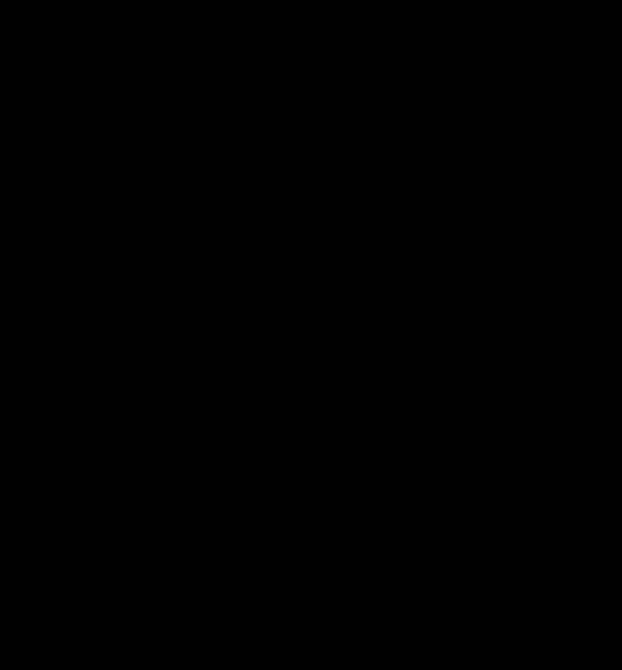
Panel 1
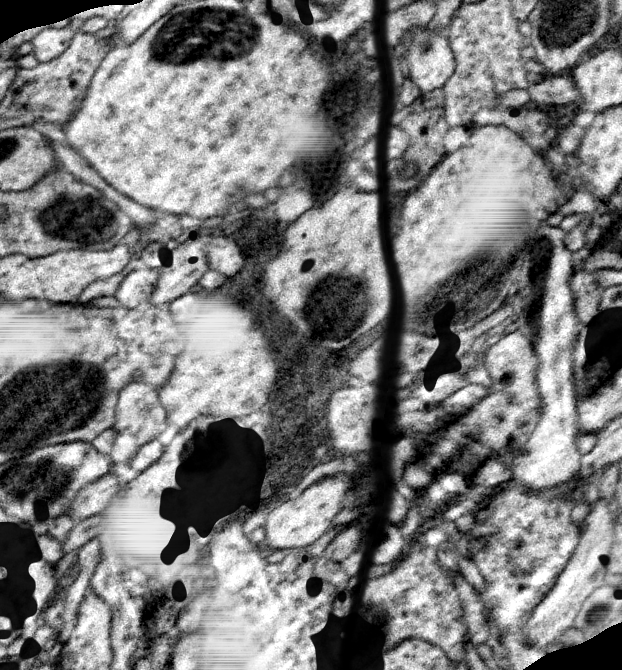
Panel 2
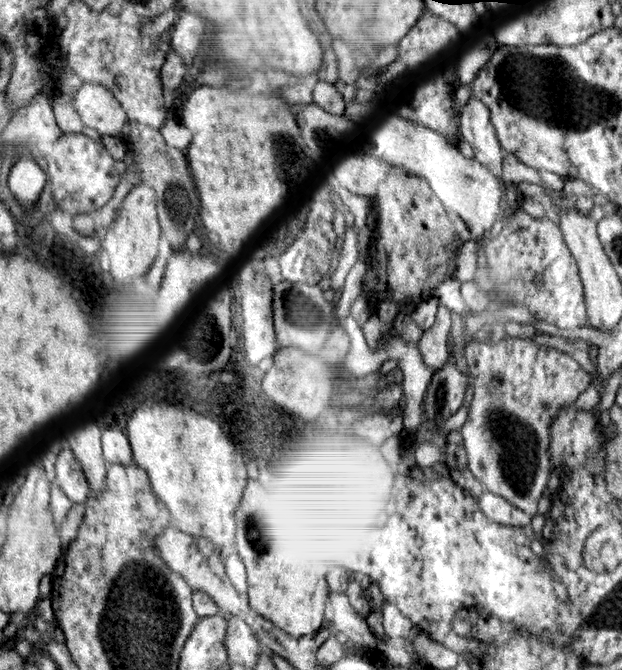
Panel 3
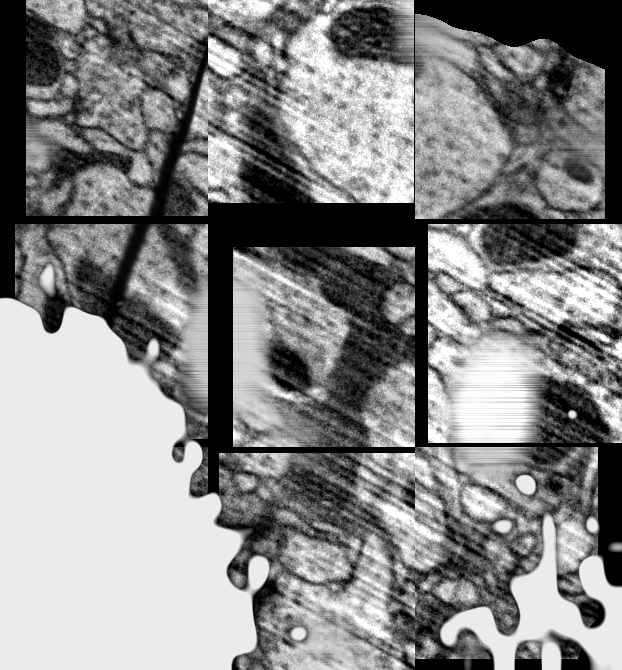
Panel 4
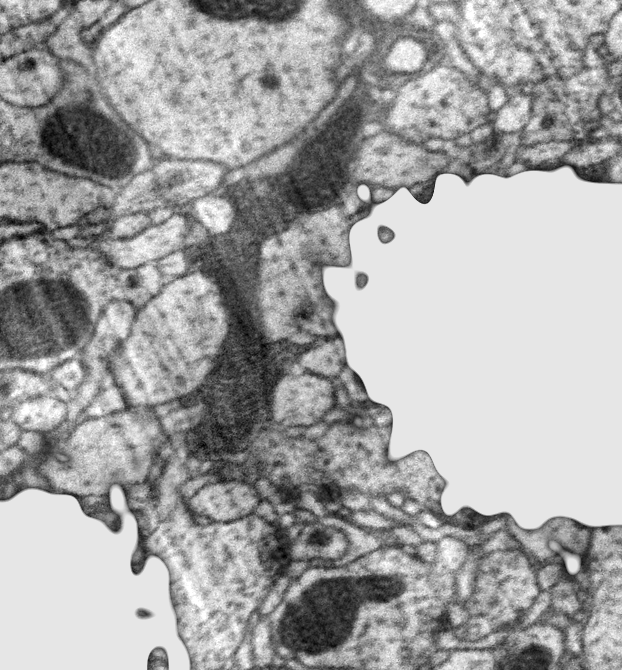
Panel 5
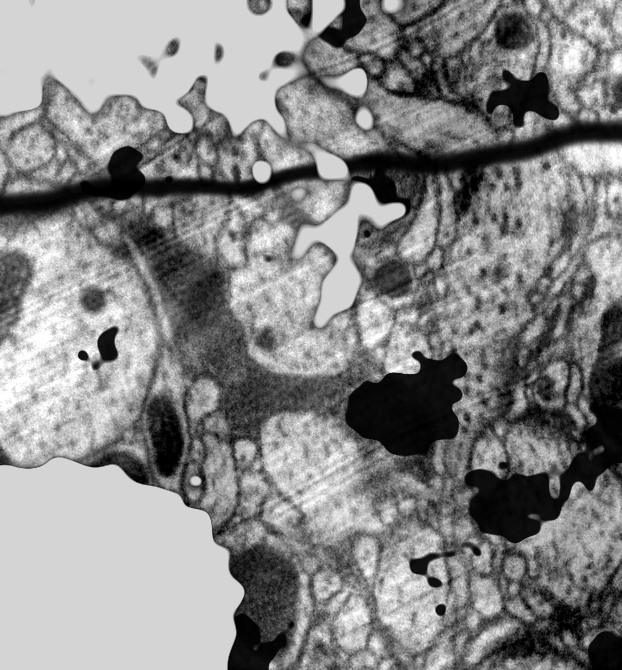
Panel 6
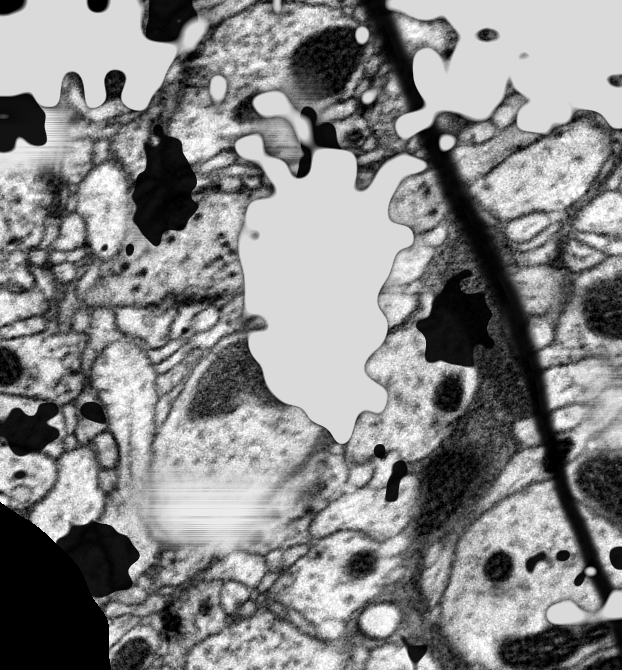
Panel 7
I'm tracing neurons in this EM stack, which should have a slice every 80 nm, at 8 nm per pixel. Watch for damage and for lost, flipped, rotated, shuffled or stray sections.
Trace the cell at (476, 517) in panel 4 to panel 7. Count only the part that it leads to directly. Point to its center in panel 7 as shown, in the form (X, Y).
(607, 211)

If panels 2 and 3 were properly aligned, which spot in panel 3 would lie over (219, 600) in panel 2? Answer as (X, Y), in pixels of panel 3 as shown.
(396, 586)

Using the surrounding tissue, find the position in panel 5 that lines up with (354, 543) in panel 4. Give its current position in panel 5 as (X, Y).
(195, 478)

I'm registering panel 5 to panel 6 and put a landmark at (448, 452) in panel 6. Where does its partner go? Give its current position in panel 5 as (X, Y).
(221, 459)

